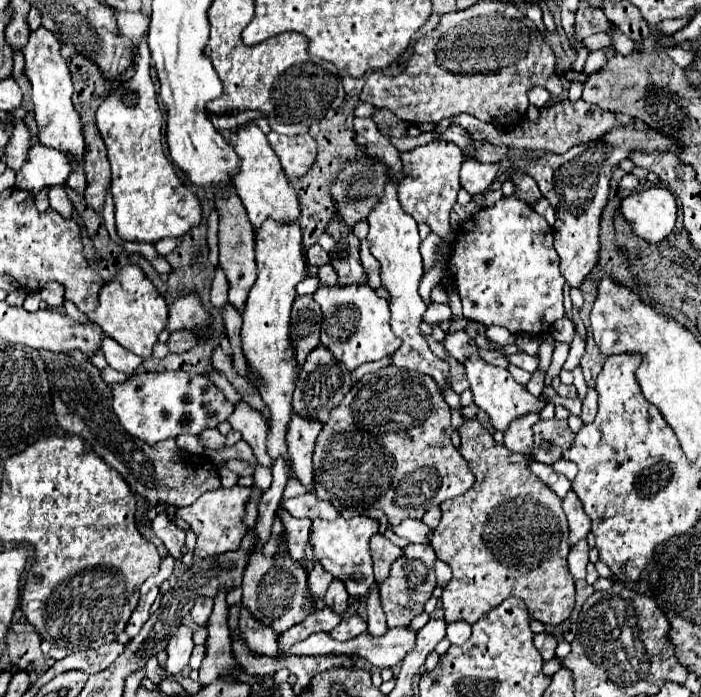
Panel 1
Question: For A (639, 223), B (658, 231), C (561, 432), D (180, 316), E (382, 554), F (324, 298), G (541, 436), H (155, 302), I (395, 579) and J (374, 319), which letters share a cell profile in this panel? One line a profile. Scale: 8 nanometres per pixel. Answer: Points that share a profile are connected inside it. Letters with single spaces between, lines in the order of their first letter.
A B
C G
D
E
F J
H
I

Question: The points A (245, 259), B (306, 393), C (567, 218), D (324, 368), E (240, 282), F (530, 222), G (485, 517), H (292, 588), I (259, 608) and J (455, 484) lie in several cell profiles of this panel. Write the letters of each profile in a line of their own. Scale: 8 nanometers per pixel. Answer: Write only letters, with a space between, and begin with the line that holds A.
A E
B D
C
F
G
H I
J

